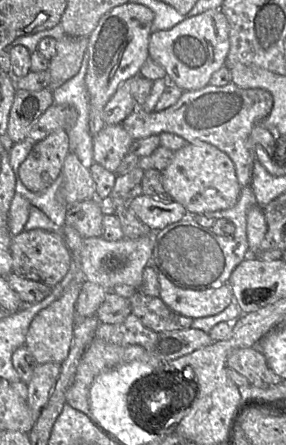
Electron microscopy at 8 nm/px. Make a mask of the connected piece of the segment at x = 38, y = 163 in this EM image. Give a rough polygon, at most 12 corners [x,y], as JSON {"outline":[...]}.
{"outline":[[59,129],[34,144],[18,178],[31,192],[48,189],[70,152]]}

